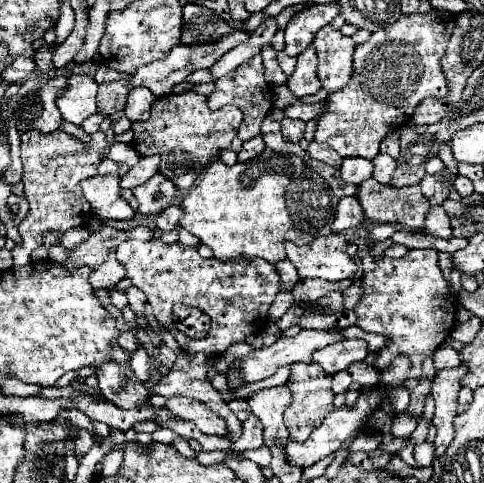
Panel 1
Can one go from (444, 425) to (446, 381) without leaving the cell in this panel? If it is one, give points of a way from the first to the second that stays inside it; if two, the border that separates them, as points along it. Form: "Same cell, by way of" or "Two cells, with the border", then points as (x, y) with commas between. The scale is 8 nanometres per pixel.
Same cell, by way of (444, 403)

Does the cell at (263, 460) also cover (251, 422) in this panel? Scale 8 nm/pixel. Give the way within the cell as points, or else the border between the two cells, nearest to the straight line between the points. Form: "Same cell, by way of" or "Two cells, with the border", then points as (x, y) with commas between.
Two cells, with the border (241, 454), (245, 450), (257, 449), (264, 445)

